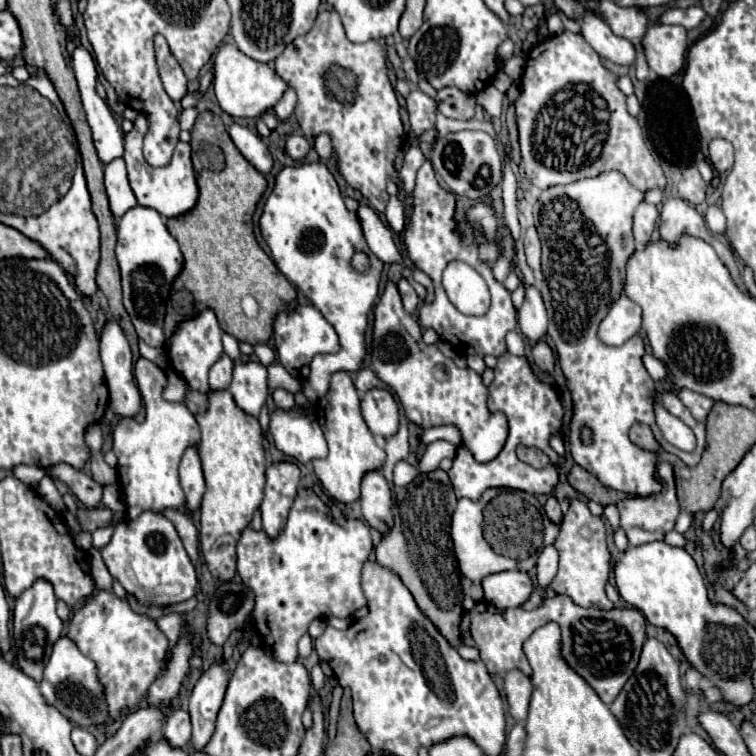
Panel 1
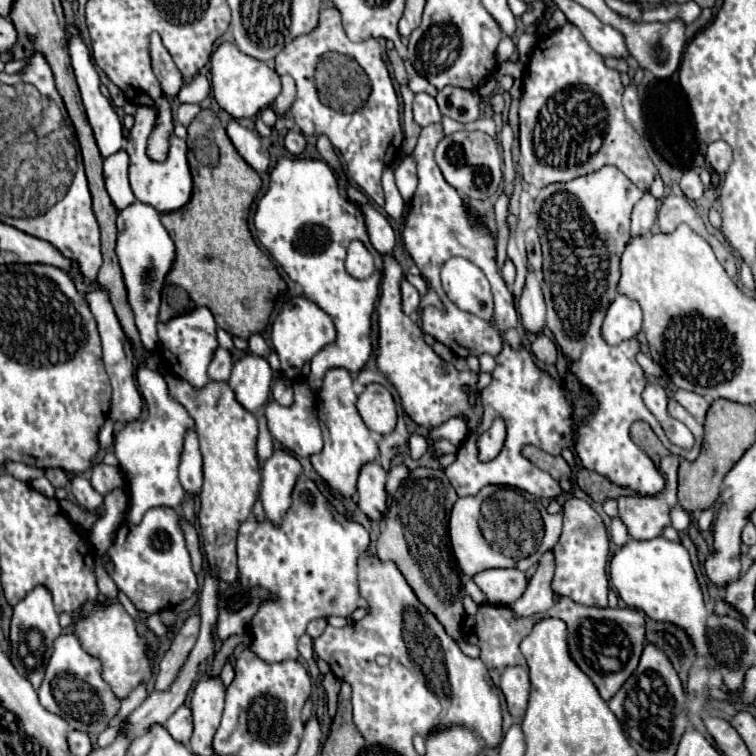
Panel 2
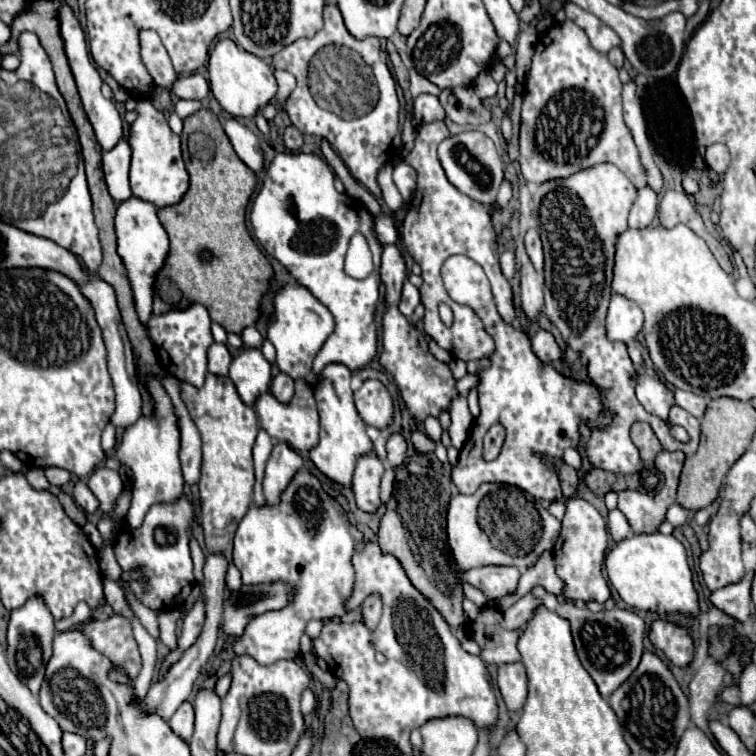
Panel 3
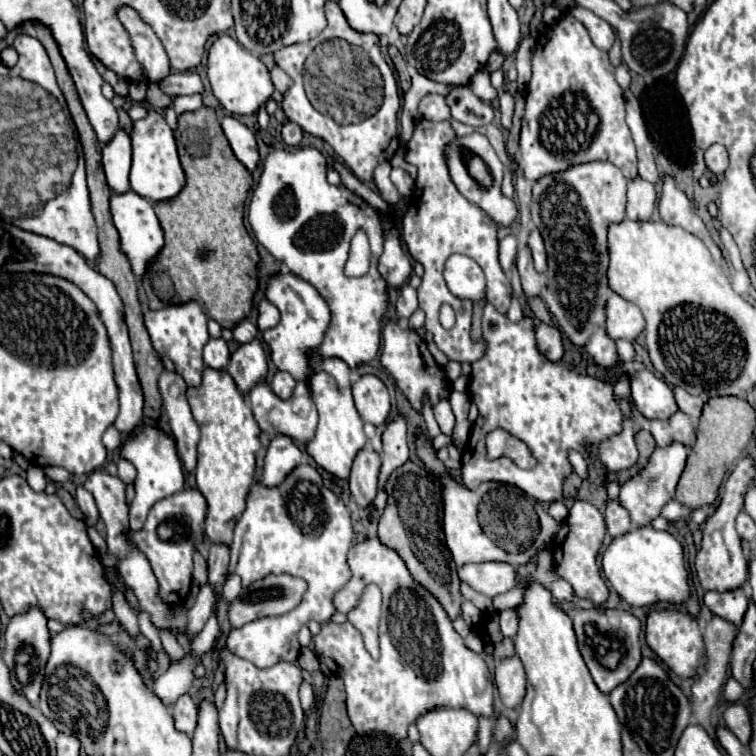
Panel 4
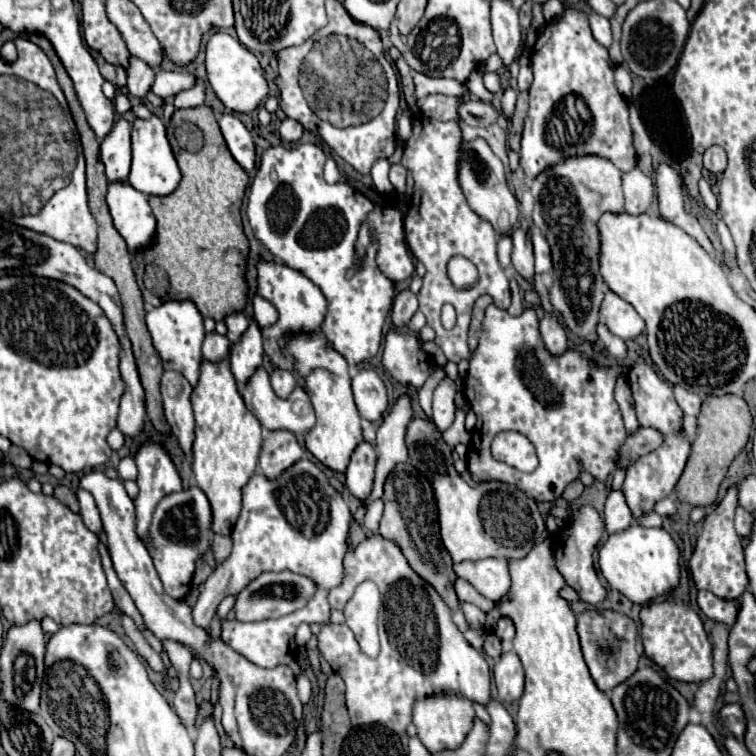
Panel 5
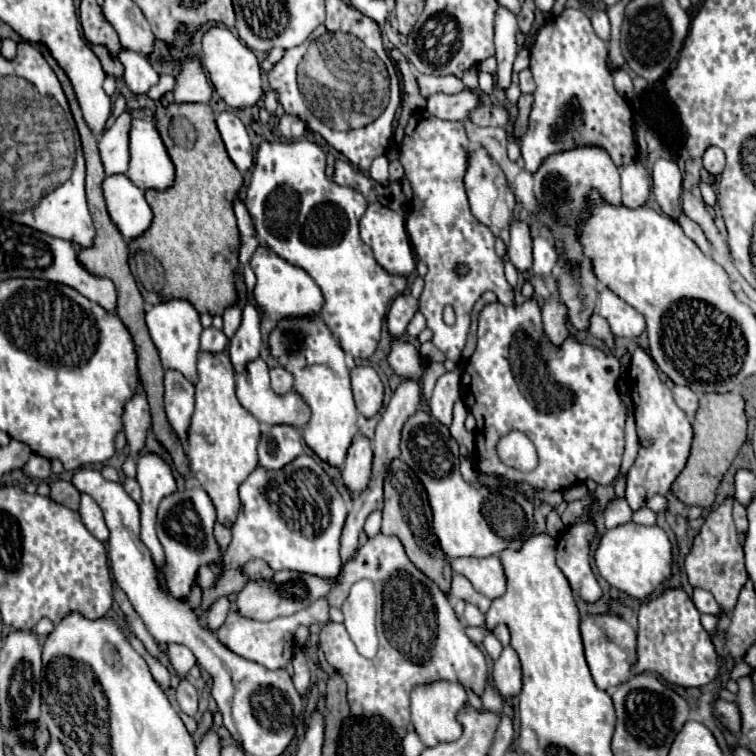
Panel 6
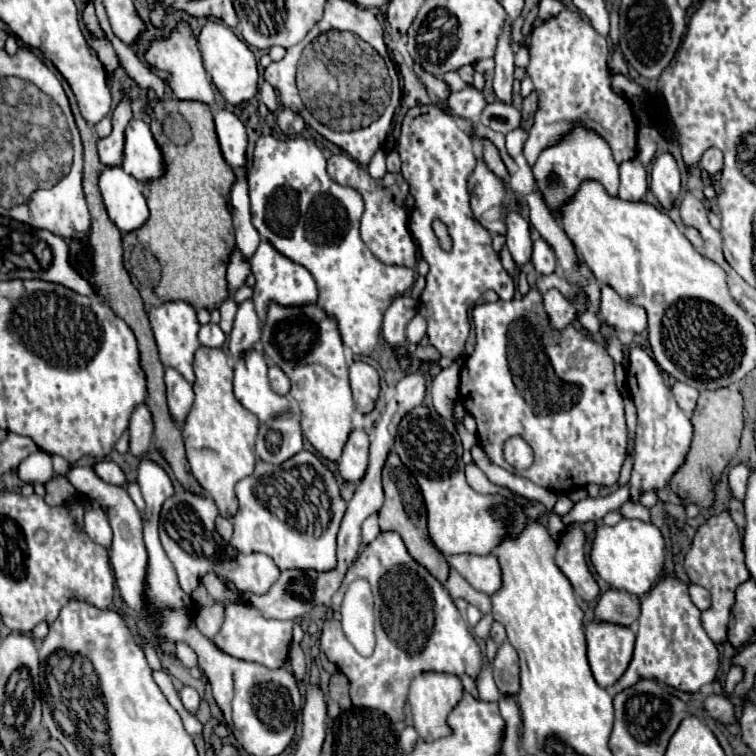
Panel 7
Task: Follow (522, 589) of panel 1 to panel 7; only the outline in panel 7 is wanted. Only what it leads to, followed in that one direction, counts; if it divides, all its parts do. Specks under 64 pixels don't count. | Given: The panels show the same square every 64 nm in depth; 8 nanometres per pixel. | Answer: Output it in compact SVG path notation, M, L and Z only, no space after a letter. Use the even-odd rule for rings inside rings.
M456 554L446 558L452 568L474 588L482 590L484 594L494 594L502 586L500 566L494 554L478 556L478 554Z

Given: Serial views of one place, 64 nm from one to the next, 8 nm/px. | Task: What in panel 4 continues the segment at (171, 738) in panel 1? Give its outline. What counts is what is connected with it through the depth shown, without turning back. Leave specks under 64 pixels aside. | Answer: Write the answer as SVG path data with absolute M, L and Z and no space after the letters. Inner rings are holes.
M182 694L174 706L170 708L172 710L172 716L174 716L174 722L176 722L176 728L190 734L196 730L196 720L198 720L198 708L194 704L194 700L190 698L190 694Z

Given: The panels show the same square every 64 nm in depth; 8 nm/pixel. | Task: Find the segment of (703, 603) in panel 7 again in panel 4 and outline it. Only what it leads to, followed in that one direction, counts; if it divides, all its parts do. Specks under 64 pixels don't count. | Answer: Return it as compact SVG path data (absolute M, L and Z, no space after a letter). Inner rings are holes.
M732 590L732 592L706 592L704 594L704 606L714 614L720 616L736 626L740 626L740 620L748 608L748 598L744 590Z

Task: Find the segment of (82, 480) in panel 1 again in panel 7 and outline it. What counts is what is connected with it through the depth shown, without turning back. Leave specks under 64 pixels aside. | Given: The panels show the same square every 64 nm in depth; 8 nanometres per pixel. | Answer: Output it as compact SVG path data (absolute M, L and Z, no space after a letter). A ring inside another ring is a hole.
M88 500L88 506L92 506L92 508L86 510L86 514L84 514L84 532L90 536L92 542L96 542L108 550L112 546L110 522L108 522L104 510L100 510L100 506L94 500Z

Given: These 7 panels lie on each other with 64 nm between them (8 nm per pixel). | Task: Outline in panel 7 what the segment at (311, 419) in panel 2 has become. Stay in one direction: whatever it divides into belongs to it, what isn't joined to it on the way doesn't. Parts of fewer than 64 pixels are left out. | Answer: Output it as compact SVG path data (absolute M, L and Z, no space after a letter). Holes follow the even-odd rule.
M258 350L244 352L234 364L234 396L244 408L256 414L260 422L278 416L284 408L290 408L286 396L272 392L266 370L264 354Z

